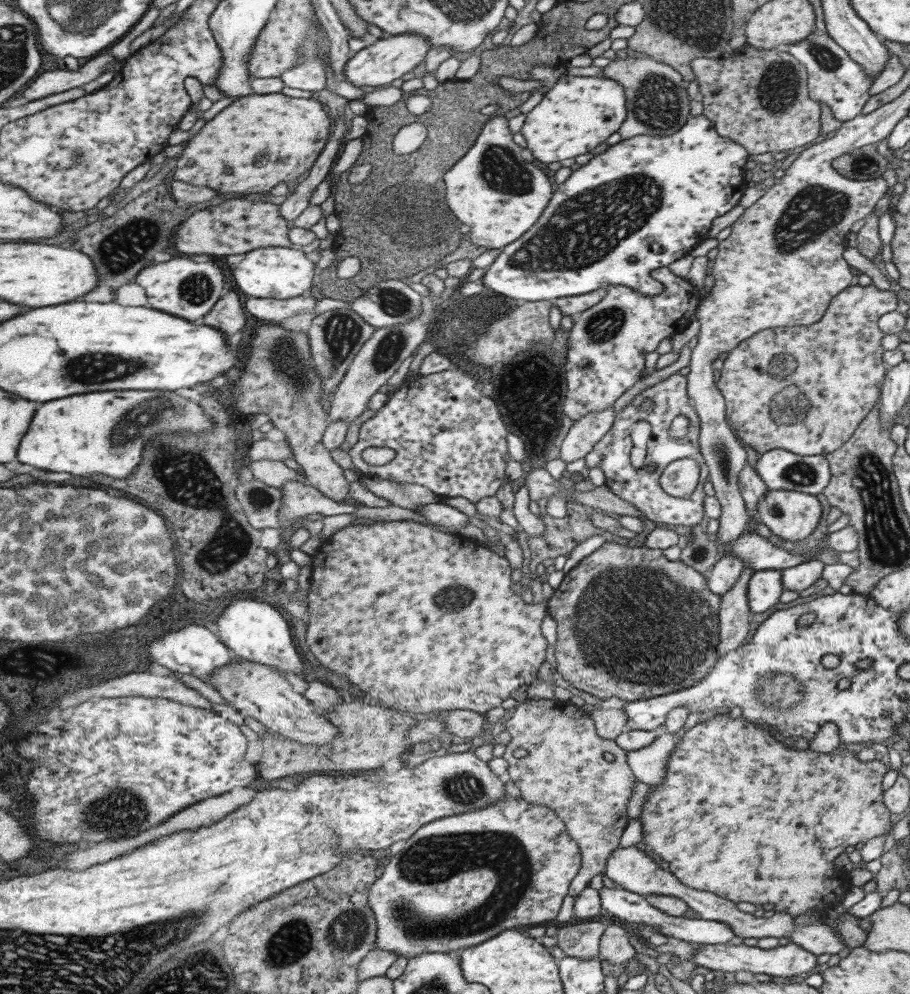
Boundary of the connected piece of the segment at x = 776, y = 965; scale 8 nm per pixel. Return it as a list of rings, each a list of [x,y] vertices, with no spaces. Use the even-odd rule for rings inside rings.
[[[791,943],[785,944],[785,946],[775,946],[771,950],[761,950],[756,946],[744,945],[695,945],[693,952],[690,961],[697,966],[703,966],[713,972],[718,971],[722,974],[744,971],[751,973],[751,975],[766,974],[769,977],[789,978],[791,976],[805,976],[805,973],[816,965],[816,957],[811,952],[806,952],[803,948],[799,948],[797,944]]]

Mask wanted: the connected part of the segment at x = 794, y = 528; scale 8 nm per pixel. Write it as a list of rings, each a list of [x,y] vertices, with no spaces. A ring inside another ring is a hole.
[[[767,491],[757,502],[757,520],[783,540],[804,539],[821,519],[816,496],[801,492]]]

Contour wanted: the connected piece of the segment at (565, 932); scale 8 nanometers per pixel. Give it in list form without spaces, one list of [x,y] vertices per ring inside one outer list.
[[[583,922],[557,930],[554,938],[557,947],[565,956],[576,959],[598,958],[599,940],[604,932],[605,924],[601,922]]]

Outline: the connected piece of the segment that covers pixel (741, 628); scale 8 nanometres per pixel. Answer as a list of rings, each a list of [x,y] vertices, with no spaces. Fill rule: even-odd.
[[[743,568],[743,572],[734,586],[720,596],[718,610],[718,635],[719,642],[716,646],[718,656],[735,650],[745,643],[748,638],[751,612],[748,609],[746,588],[752,570]]]

